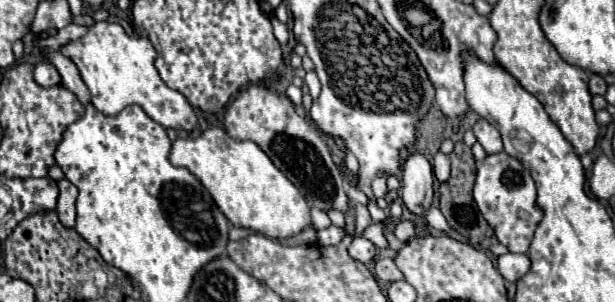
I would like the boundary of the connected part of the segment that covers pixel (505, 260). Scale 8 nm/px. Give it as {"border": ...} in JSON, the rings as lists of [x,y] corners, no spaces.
{"border":[[[502,254],[498,256],[498,272],[502,274],[504,280],[508,282],[516,282],[520,276],[524,276],[528,272],[528,256],[526,254]]]}

